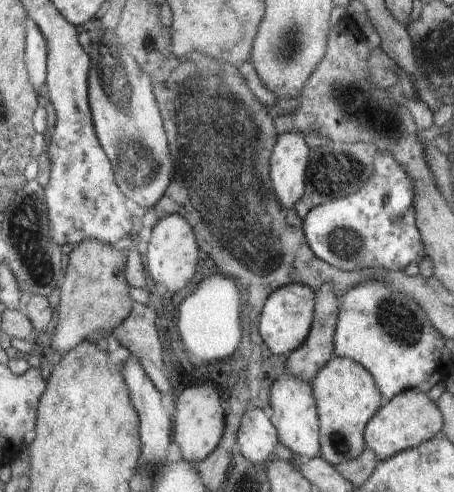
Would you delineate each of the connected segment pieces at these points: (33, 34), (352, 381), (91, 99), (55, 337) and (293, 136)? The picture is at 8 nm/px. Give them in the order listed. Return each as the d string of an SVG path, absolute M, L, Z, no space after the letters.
M30 26L26 30L26 68L29 70L29 81L38 90L38 94L42 92L42 88L48 80L48 45L46 39L42 36L41 30L36 26Z
M333 355L311 379L319 420L320 456L337 465L356 458L364 449L364 429L384 404L370 372L358 362Z
M108 29L100 40L89 44L87 50L90 55L88 104L96 136L112 164L113 177L120 192L136 206L147 210L164 196L174 176L174 162L168 154L166 134L154 102L150 76L142 72L136 59L118 41L114 30Z
M86 240L69 253L65 276L60 282L58 322L50 340L51 348L64 355L82 341L103 342L103 333L122 325L132 310L126 282L126 250L117 250L98 240Z
M293 130L277 136L269 172L272 190L286 210L295 206L304 194L310 151L300 131Z

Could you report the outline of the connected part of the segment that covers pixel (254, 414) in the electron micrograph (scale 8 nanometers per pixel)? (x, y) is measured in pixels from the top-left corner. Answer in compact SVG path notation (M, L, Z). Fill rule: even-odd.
M247 408L237 434L237 451L251 463L264 462L272 456L279 442L276 428L260 408Z

